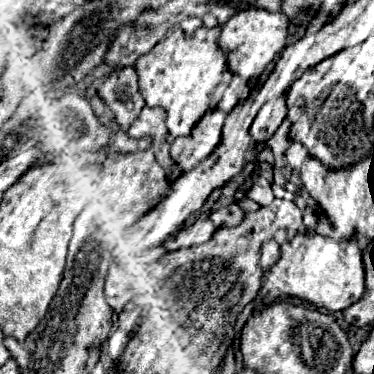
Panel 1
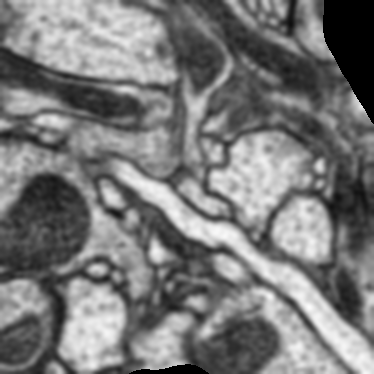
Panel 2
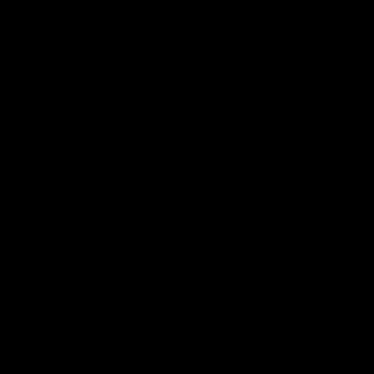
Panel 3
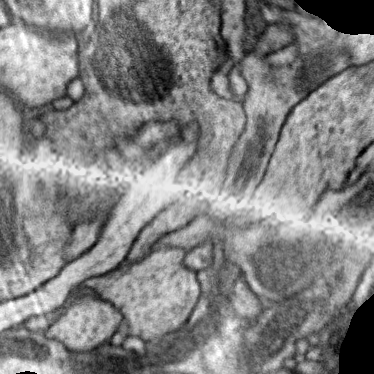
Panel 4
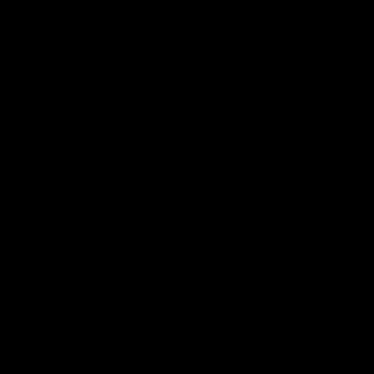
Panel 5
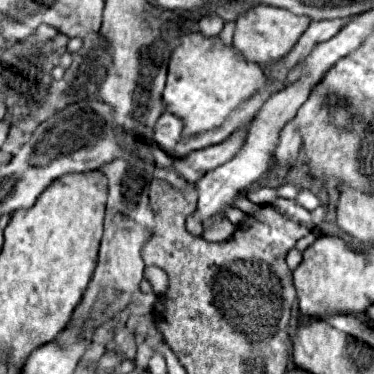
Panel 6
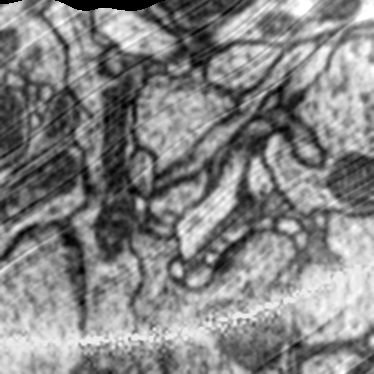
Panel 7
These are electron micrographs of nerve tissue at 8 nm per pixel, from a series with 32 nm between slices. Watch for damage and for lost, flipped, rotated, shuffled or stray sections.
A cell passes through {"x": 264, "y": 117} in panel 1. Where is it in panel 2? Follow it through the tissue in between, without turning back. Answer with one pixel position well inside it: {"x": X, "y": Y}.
{"x": 223, "y": 266}

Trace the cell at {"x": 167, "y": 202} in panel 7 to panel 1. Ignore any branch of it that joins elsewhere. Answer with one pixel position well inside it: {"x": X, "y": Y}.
{"x": 187, "y": 152}

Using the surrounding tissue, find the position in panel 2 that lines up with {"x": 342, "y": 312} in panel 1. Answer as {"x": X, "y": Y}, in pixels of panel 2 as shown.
{"x": 57, "y": 359}

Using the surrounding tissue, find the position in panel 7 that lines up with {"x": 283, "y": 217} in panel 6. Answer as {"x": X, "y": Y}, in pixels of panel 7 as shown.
{"x": 264, "y": 249}

